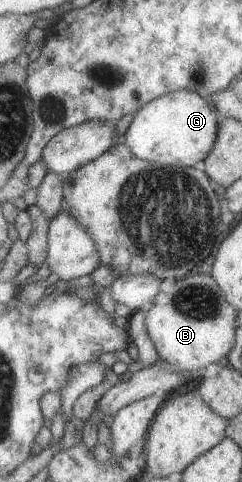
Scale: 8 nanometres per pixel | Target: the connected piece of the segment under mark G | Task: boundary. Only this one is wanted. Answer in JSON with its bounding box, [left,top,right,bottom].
[124,91,221,168]

